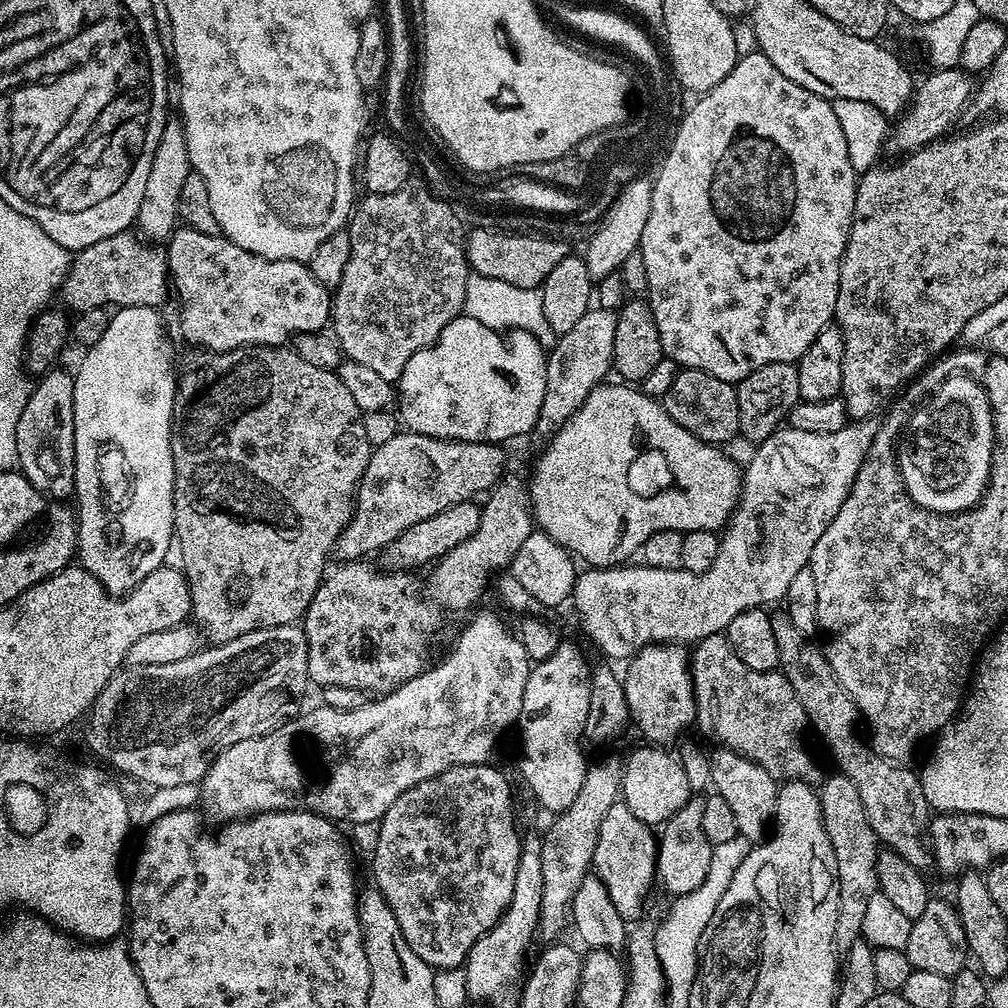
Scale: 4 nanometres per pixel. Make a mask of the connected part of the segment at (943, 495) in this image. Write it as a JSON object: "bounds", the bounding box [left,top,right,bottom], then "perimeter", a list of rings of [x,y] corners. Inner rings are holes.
{"bounds":[897,374,996,513],"perimeter":[[[952,374],[907,421],[897,447],[904,485],[916,504],[936,513],[964,512],[988,487],[996,442],[988,395],[970,376]]]}

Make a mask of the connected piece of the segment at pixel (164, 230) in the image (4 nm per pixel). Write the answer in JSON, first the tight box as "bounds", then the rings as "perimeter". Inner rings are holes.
{"bounds":[135,118,193,242],"perimeter":[[[169,118],[164,124],[162,138],[158,138],[158,150],[154,150],[154,166],[150,166],[150,179],[146,181],[146,194],[142,194],[142,206],[136,215],[135,227],[141,237],[152,242],[164,242],[178,227],[178,194],[186,183],[186,178],[193,172],[190,162],[190,150],[186,150],[184,125],[179,119]]]}

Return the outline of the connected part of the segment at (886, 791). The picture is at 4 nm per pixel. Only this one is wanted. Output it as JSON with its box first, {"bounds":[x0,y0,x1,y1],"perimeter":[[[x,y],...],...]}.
{"bounds":[772,611,933,869],"perimeter":[[[787,611],[775,613],[772,625],[774,638],[778,641],[779,671],[783,672],[790,686],[794,686],[794,694],[798,694],[798,702],[802,702],[808,715],[811,731],[816,731],[824,739],[829,754],[840,767],[837,769],[848,776],[854,786],[858,786],[858,794],[862,797],[862,806],[866,806],[866,818],[870,818],[874,834],[880,839],[881,845],[906,858],[910,866],[927,869],[927,864],[933,863],[933,855],[926,843],[930,805],[926,802],[926,794],[922,794],[919,775],[911,772],[911,767],[895,764],[873,750],[862,731],[860,710],[842,682],[838,682],[830,662],[824,657],[823,647],[819,643],[807,644],[804,641],[807,640],[805,632],[794,626]]]}

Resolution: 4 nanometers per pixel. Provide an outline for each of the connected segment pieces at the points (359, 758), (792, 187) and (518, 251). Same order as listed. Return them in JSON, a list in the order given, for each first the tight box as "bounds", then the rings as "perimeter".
[{"bounds":[202,612,533,826],"perimeter":[[[480,612],[464,628],[464,633],[456,640],[456,645],[452,648],[452,653],[445,658],[441,664],[433,663],[431,667],[415,676],[410,682],[406,682],[401,688],[395,688],[393,692],[383,693],[379,698],[369,699],[363,702],[357,709],[334,709],[327,706],[312,708],[301,711],[295,719],[289,718],[278,728],[273,728],[264,736],[255,736],[242,742],[234,742],[226,750],[222,750],[214,758],[214,762],[208,767],[202,781],[204,788],[204,808],[212,816],[217,816],[220,822],[231,822],[242,820],[250,816],[257,816],[260,812],[290,812],[293,810],[303,810],[305,812],[315,812],[317,816],[324,816],[327,820],[341,822],[345,820],[348,826],[358,823],[379,822],[386,810],[410,786],[418,786],[426,778],[434,778],[442,774],[447,768],[454,766],[466,766],[467,764],[487,764],[492,752],[492,747],[500,740],[504,728],[508,728],[517,723],[522,710],[522,698],[526,690],[526,678],[532,672],[533,661],[529,660],[526,654],[526,646],[522,646],[519,635],[512,632],[495,616],[492,612]]]},{"bounds":[638,50,858,382],"perimeter":[[[758,50],[740,56],[734,70],[730,70],[730,74],[726,74],[726,78],[718,82],[718,86],[714,86],[697,100],[700,101],[692,109],[689,107],[683,113],[672,148],[659,165],[660,173],[652,180],[650,218],[646,218],[638,251],[646,261],[646,302],[652,308],[665,357],[680,368],[706,370],[706,374],[714,374],[714,378],[739,382],[767,364],[796,364],[802,354],[810,350],[810,342],[814,342],[820,331],[833,323],[840,263],[848,245],[850,226],[854,218],[858,172],[851,165],[846,137],[842,134],[833,101],[806,90],[806,86],[798,86],[798,82],[790,82],[790,78],[786,78],[786,74],[782,74],[782,70],[778,70],[778,66],[774,66],[774,62],[770,62],[770,58],[766,58]]]},{"bounds":[464,227,569,288],"perimeter":[[[473,227],[464,242],[468,266],[475,275],[498,278],[519,288],[540,288],[550,270],[554,270],[554,266],[558,266],[558,262],[562,262],[562,258],[569,255],[569,252],[569,245],[563,244],[561,240],[512,236],[509,232],[501,232],[495,227]]]}]

